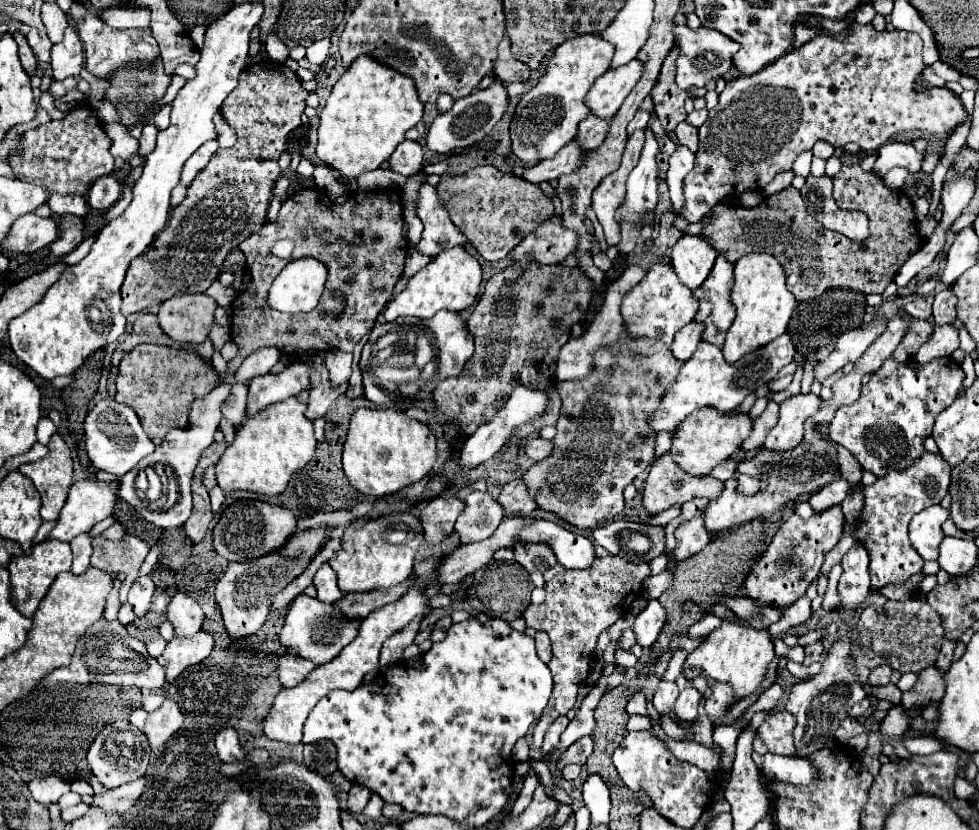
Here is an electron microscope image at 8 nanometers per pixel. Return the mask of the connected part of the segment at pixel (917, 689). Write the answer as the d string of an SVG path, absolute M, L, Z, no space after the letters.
M929 666L927 670L919 672L917 684L911 688L915 696L903 696L901 702L905 708L915 708L915 706L929 706L935 700L941 700L945 694L945 672L939 670L937 666Z

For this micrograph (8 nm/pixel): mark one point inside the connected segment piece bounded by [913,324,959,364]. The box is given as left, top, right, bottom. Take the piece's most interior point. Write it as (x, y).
(943, 342)

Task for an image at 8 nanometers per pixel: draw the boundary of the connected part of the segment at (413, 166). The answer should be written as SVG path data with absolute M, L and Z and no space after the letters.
M403 140L391 154L389 168L401 176L413 176L423 168L423 146L413 140Z

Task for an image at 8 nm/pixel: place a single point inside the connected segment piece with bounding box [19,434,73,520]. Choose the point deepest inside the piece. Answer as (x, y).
(53, 475)

